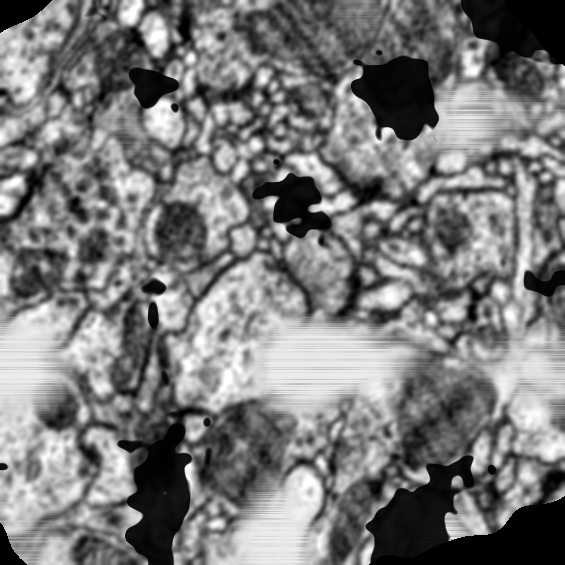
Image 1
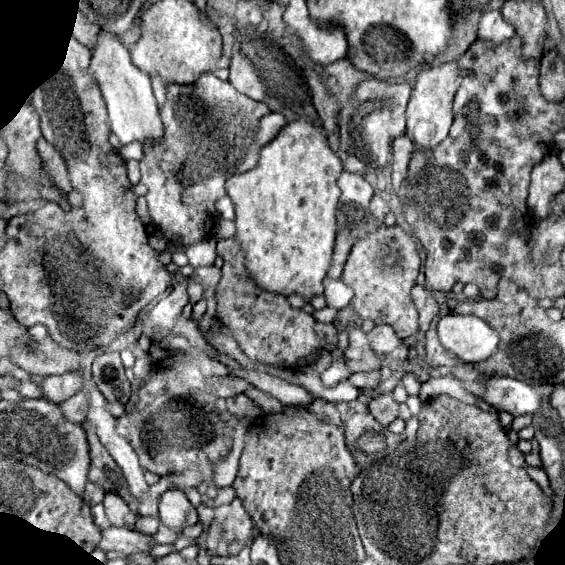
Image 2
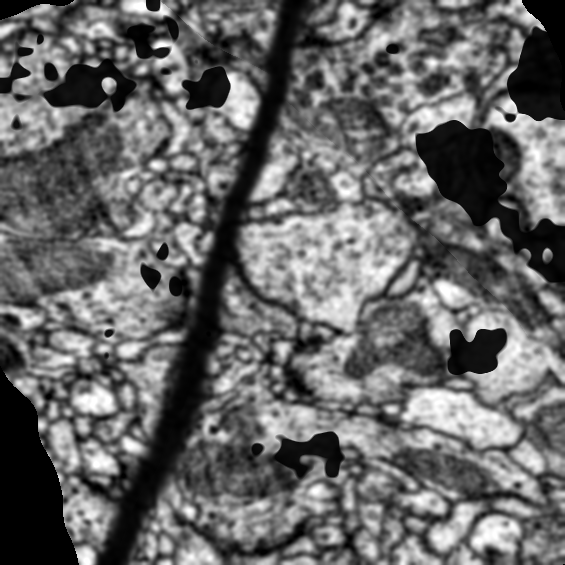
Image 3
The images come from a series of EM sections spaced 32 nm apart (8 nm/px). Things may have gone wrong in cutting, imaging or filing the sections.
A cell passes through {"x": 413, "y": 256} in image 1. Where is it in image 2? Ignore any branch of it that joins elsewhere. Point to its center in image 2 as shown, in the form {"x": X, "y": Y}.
{"x": 224, "y": 387}

